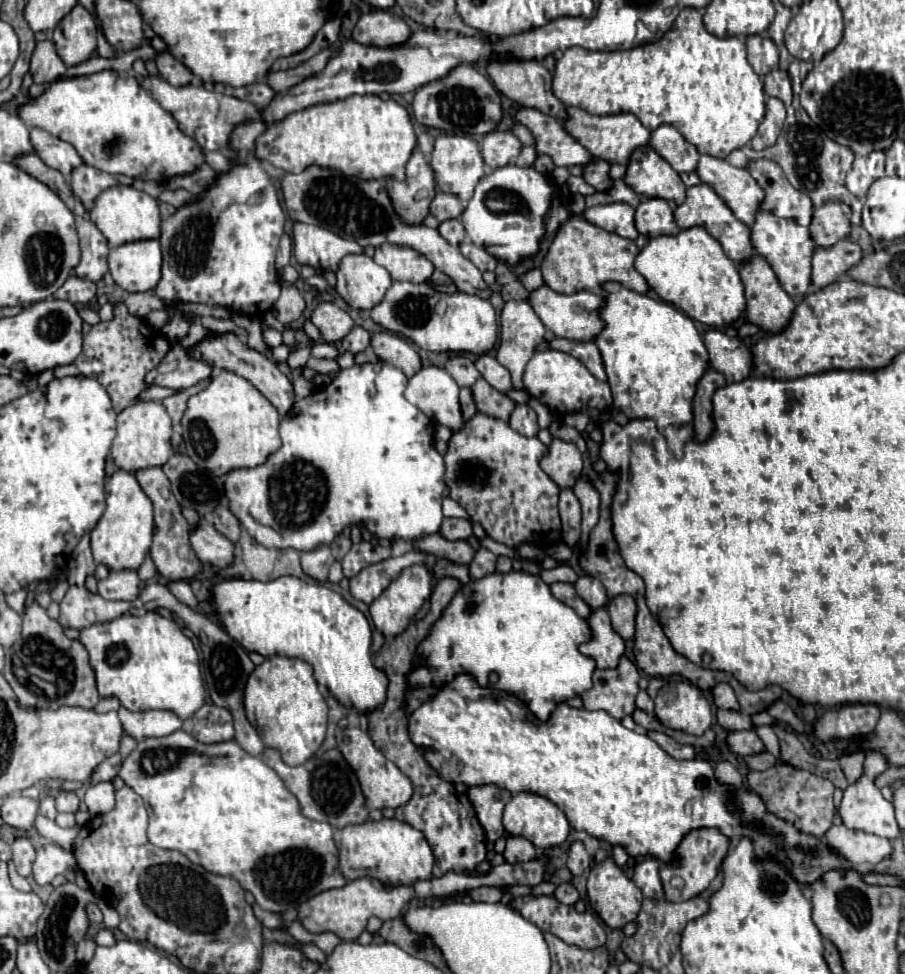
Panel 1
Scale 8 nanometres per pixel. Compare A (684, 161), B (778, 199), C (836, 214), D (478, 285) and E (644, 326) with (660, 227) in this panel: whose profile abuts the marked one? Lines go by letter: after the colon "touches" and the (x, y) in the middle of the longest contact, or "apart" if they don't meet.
A: apart
B: apart
C: apart
D: apart
E: apart

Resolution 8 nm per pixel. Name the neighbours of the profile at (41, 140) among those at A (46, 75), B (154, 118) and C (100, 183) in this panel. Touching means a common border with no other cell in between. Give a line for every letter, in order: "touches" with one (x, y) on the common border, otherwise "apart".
A: apart
B: touches (62, 139)
C: touches (73, 169)

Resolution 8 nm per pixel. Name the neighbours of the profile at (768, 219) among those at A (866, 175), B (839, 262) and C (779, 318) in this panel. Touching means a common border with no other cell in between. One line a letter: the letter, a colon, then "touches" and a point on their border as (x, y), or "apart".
A: apart
B: touches (810, 266)
C: touches (775, 274)

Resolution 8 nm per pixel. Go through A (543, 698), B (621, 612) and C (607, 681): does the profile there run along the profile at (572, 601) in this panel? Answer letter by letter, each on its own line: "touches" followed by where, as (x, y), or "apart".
A: touches (565, 603)
B: apart
C: apart

